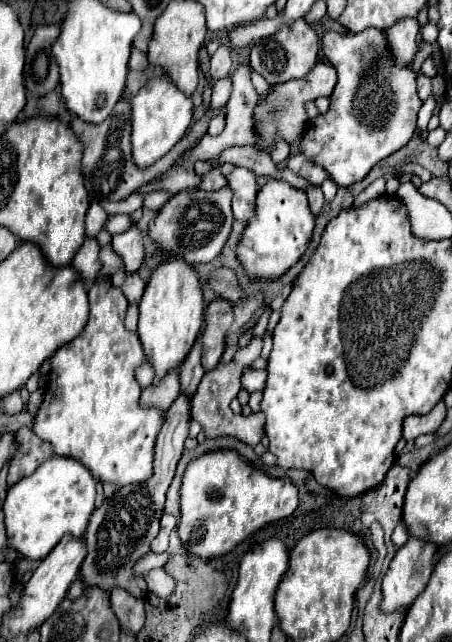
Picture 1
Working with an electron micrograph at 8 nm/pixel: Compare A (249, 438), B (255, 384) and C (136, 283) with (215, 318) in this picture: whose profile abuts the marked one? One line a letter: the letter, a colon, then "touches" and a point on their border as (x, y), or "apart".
A: touches (213, 368)
B: apart
C: apart

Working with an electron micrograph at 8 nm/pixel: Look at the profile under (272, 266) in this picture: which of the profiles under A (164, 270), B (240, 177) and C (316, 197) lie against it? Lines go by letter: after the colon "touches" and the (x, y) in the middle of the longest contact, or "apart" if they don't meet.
A: apart
B: touches (254, 208)
C: touches (309, 205)

